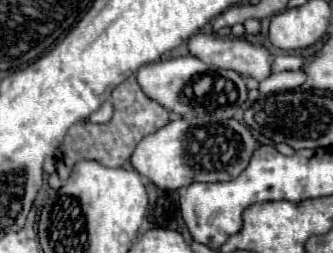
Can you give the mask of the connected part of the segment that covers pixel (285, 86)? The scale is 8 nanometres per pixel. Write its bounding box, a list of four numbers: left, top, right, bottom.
[259,70,307,94]

